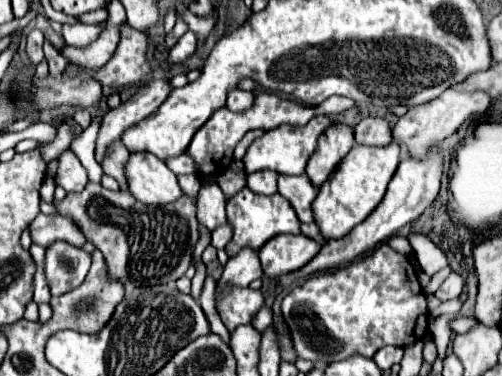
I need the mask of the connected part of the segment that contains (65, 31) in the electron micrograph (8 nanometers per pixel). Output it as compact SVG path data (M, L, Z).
M76 24L76 26L62 26L62 38L66 44L72 46L86 46L92 40L96 40L96 36L102 32L100 26L86 26L86 24Z

